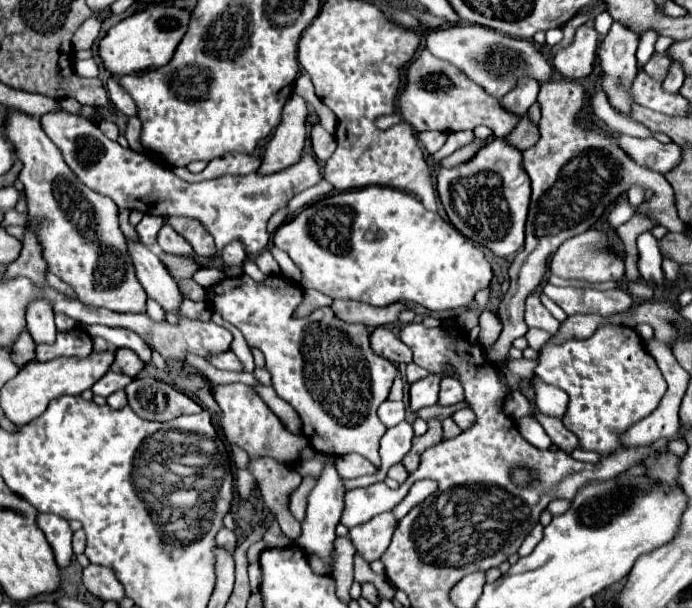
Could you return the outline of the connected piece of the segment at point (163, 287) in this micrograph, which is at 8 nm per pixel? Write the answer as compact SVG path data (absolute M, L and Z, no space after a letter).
M127 240L127 248L135 266L135 274L145 288L149 298L155 298L165 312L173 312L179 316L179 304L181 304L181 292L177 288L177 282L171 278L163 262L157 254L153 254L143 242L139 240Z

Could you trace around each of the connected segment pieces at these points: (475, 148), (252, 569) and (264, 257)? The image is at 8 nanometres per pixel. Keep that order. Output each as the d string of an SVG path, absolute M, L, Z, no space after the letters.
M475 138L475 140L463 146L462 148L456 150L452 155L441 161L441 167L443 168L451 168L453 166L457 166L461 162L465 162L471 159L483 146L488 143L488 140L481 140Z
M259 561L253 562L249 566L249 582L251 582L251 592L257 592L259 584L261 584L261 566L259 566Z
M263 250L263 252L259 252L255 258L251 258L257 266L259 266L259 270L263 272L263 274L267 274L267 276L271 276L271 274L279 274L279 264L275 262L275 258L271 256L271 252L269 250Z

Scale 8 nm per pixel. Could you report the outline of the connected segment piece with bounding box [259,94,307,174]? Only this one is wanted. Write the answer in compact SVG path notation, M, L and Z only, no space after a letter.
M293 94L283 106L283 120L271 136L259 174L273 174L299 162L307 140L307 102Z

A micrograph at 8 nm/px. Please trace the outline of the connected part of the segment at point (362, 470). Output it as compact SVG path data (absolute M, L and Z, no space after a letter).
M359 454L339 456L335 462L335 468L339 474L345 474L345 478L359 478L359 476L367 476L367 474L377 472L377 468Z

